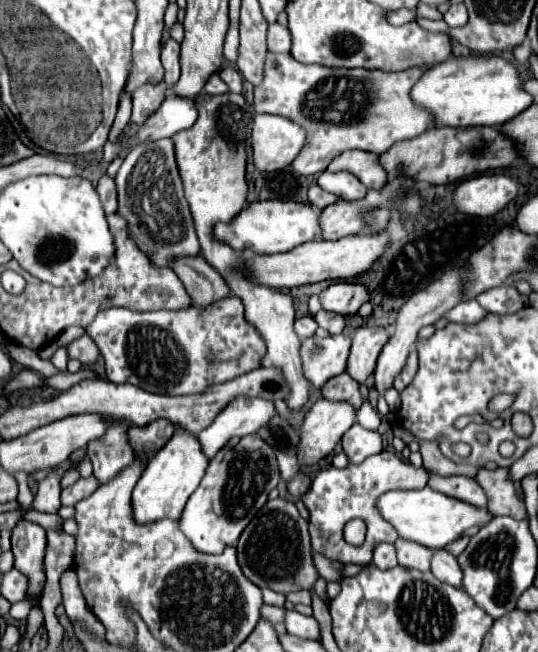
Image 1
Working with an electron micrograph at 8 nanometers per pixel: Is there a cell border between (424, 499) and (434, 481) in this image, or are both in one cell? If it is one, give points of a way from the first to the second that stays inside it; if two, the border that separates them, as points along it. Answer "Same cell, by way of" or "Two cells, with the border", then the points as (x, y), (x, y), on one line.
Two cells, with the border (428, 485), (434, 491), (450, 496), (450, 499), (461, 500), (462, 503), (472, 504), (477, 508), (488, 509)

